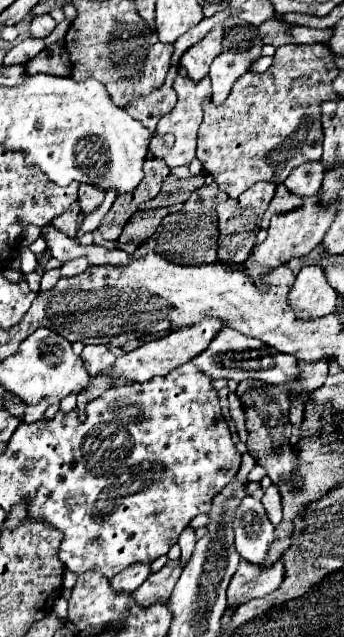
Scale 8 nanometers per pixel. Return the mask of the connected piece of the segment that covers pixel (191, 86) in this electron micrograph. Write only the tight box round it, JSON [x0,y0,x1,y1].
[152,74,212,168]

